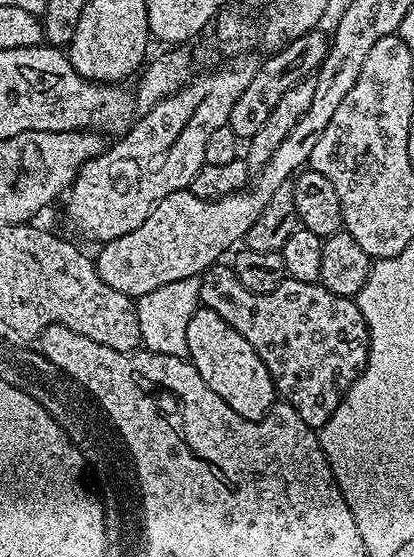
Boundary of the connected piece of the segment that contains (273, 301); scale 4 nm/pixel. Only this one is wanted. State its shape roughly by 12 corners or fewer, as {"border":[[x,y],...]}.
{"border":[[227,263],[200,302],[254,346],[302,422],[324,427],[368,364],[353,297]]}

